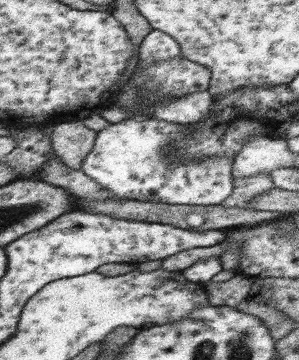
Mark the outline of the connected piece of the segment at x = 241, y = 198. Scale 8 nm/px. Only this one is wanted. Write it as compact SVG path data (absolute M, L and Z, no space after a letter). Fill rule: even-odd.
M256 174L249 178L233 178L233 191L222 206L246 208L248 202L255 196L274 187L270 175Z

